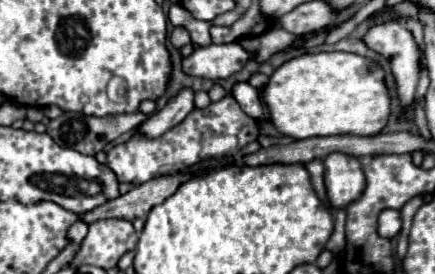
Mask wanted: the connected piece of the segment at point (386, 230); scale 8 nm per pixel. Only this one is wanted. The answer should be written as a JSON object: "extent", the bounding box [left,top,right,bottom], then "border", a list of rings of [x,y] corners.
{"extent":[378,210,402,238],"border":[[[382,210],[378,216],[378,234],[382,238],[392,238],[400,232],[402,228],[402,220],[400,220],[400,212],[398,210]]]}

